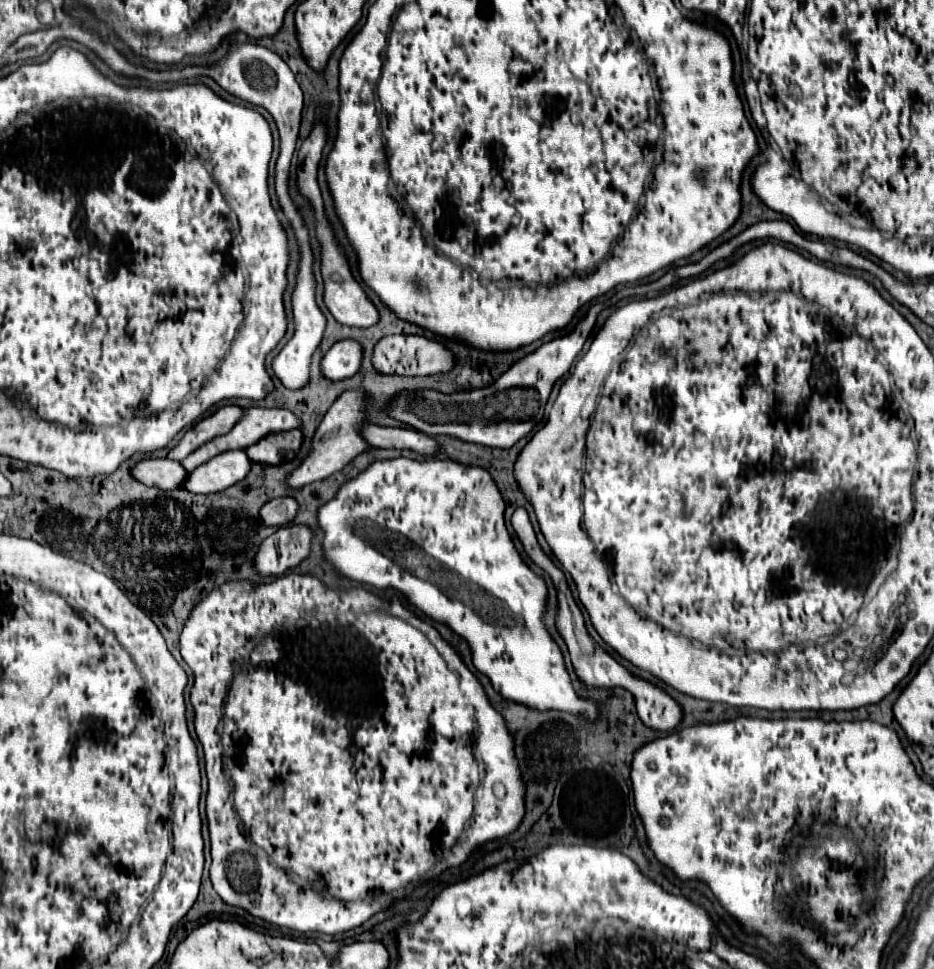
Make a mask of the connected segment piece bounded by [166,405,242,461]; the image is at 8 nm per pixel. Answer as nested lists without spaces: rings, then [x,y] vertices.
[[[222,405],[218,407],[212,415],[204,417],[202,421],[198,421],[194,427],[190,427],[184,437],[168,451],[168,459],[174,461],[182,461],[186,455],[190,455],[194,449],[198,449],[202,443],[206,443],[208,439],[228,433],[234,423],[240,419],[242,409],[236,405]]]

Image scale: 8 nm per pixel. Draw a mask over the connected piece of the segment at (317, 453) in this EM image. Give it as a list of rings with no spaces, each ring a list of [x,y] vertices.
[[[344,391],[336,399],[336,403],[330,407],[330,411],[324,415],[320,427],[316,429],[308,455],[302,459],[300,467],[284,479],[286,489],[302,489],[304,485],[308,485],[312,481],[326,479],[328,475],[340,471],[346,463],[350,463],[358,453],[368,449],[368,443],[358,433],[358,425],[364,423],[364,413],[360,413],[362,407],[364,407],[364,397],[360,391]]]

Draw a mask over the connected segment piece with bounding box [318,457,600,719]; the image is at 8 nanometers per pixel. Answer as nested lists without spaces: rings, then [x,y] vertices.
[[[398,457],[398,459],[384,459],[384,461],[374,461],[370,463],[364,471],[360,471],[354,479],[346,481],[338,493],[318,509],[318,525],[322,529],[322,555],[324,559],[334,567],[334,571],[340,577],[346,577],[350,581],[356,583],[364,583],[370,585],[378,591],[386,591],[386,589],[394,589],[396,593],[404,595],[406,601],[422,611],[426,617],[448,625],[456,635],[460,635],[462,639],[466,639],[470,653],[472,653],[472,663],[476,667],[476,671],[480,671],[482,675],[486,675],[494,687],[496,693],[500,693],[504,699],[520,703],[524,707],[532,707],[536,711],[564,711],[564,713],[572,713],[572,715],[588,715],[588,719],[600,719],[600,703],[596,703],[594,699],[584,699],[574,691],[574,685],[570,681],[564,657],[560,647],[552,641],[546,625],[544,625],[544,613],[546,613],[546,601],[548,601],[548,587],[546,581],[542,577],[538,577],[530,567],[526,567],[526,563],[522,561],[520,553],[514,547],[514,541],[506,529],[506,521],[504,521],[504,511],[506,511],[506,503],[492,479],[492,475],[488,473],[488,469],[480,467],[480,465],[464,465],[458,463],[454,459],[426,459],[426,461],[416,461],[416,459],[406,459],[406,457]]]

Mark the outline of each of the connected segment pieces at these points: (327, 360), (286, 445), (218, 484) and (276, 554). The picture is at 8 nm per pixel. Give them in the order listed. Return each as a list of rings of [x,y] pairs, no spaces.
[[[344,339],[334,343],[326,351],[326,355],[320,361],[320,371],[330,381],[342,381],[358,371],[360,359],[362,359],[360,345],[352,339]]]
[[[280,431],[280,435],[264,435],[260,443],[252,443],[252,447],[246,447],[246,455],[252,461],[268,463],[268,465],[280,465],[284,461],[290,461],[302,443],[302,431]]]
[[[224,451],[212,457],[208,463],[196,467],[184,479],[184,487],[190,493],[218,493],[230,485],[242,481],[250,471],[250,459],[244,451]]]
[[[288,525],[264,539],[256,551],[254,567],[262,577],[284,575],[310,553],[312,531],[304,525]]]

